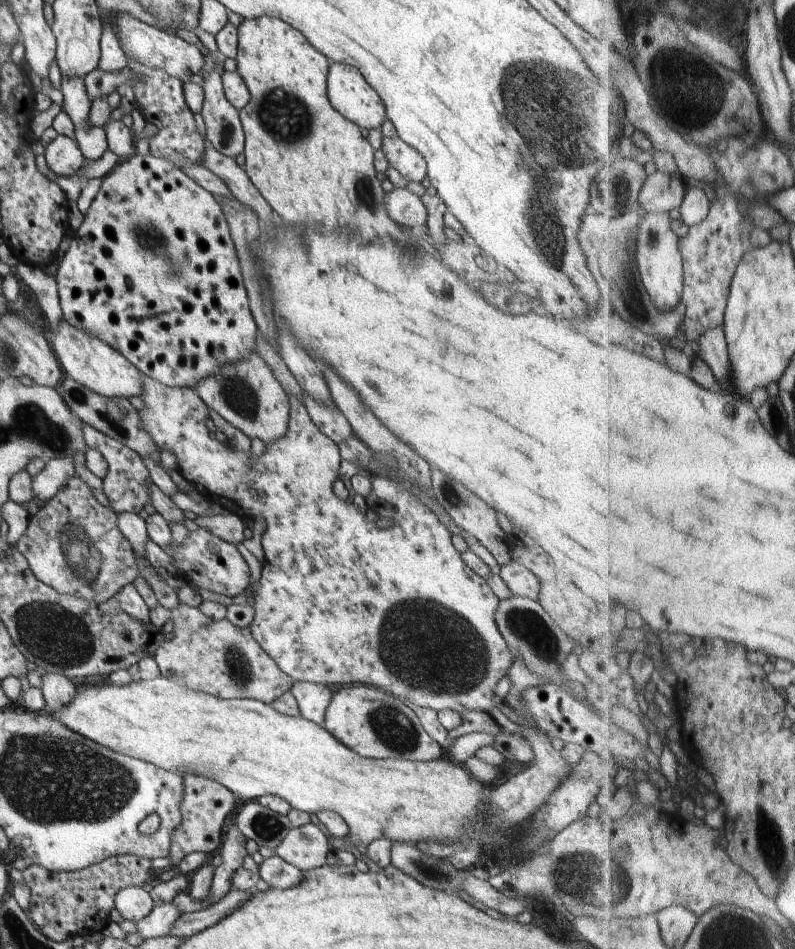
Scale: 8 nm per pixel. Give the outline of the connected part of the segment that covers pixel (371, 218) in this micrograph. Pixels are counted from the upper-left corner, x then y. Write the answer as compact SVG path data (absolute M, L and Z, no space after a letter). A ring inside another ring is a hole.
M260 16L260 18L245 19L238 26L238 54L236 55L237 68L236 72L239 73L244 80L244 84L248 87L250 92L249 103L239 110L240 122L244 131L244 156L245 156L245 171L252 184L260 191L264 200L282 216L286 226L302 226L306 220L306 226L318 226L318 224L336 224L336 226L348 226L354 234L360 234L360 238L364 242L370 242L374 238L382 238L382 236L390 236L392 240L400 242L402 246L408 248L420 248L418 240L404 234L404 230L400 228L401 224L394 222L388 212L386 212L386 194L382 188L381 181L376 176L374 169L374 152L368 140L362 136L362 130L356 126L354 122L350 122L345 116L342 116L331 104L327 93L327 74L331 62L320 52L316 52L312 48L312 44L304 38L304 34L300 34L300 30L294 30L293 26L288 26L287 22L274 18L272 16Z

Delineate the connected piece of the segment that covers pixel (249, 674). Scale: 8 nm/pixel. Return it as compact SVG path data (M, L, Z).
M179 604L172 610L171 616L174 630L171 639L161 643L155 650L155 661L161 674L195 691L204 691L221 699L258 699L272 704L282 694L292 688L294 682L288 674L282 672L272 656L268 656L252 636L250 628L236 628L228 619L212 620L200 612L200 608Z

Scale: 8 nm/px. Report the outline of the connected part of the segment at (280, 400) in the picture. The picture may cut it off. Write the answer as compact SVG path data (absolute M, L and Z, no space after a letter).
M252 354L252 358L222 366L220 370L216 370L216 374L198 382L193 389L214 412L218 412L238 430L242 430L251 440L258 438L267 445L288 434L291 418L289 396L278 379L274 378L268 363L257 354Z

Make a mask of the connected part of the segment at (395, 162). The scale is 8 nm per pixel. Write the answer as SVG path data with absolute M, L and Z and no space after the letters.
M384 137L381 149L388 160L389 166L398 170L406 180L422 182L426 178L426 161L413 146L404 142L400 137Z

